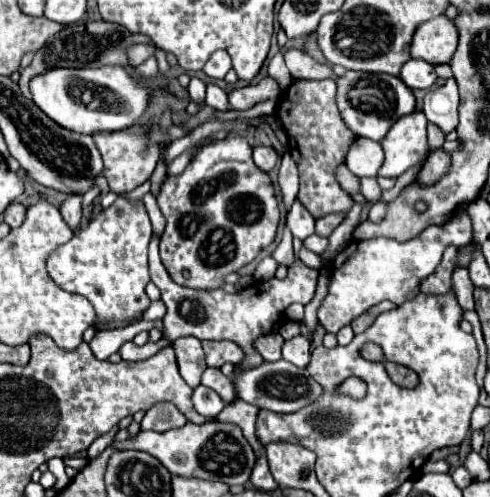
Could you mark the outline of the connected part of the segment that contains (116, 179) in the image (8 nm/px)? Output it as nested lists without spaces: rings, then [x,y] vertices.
[[[131,126],[123,132],[115,132],[115,134],[97,134],[95,138],[95,144],[103,156],[103,164],[105,164],[105,170],[103,174],[107,172],[107,182],[109,182],[109,188],[115,192],[115,194],[123,194],[123,192],[131,192],[135,190],[137,186],[141,186],[143,182],[147,182],[159,162],[159,152],[157,152],[157,146],[151,144],[151,140],[147,138],[147,128],[145,126]]]

